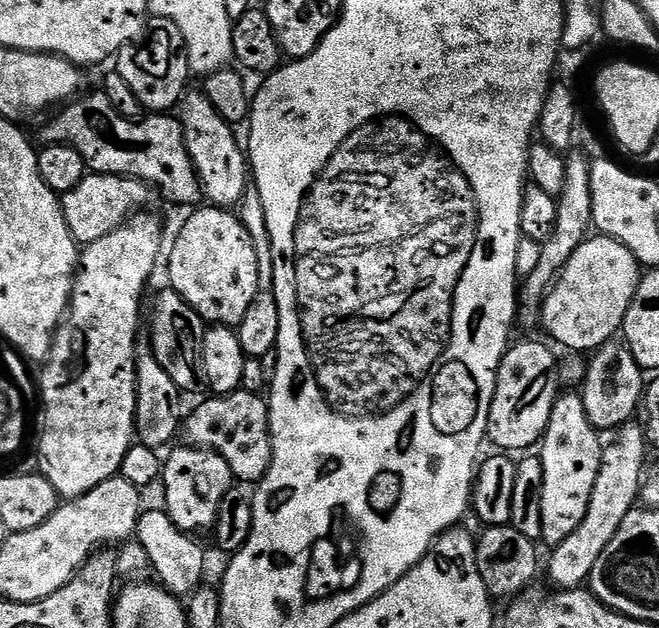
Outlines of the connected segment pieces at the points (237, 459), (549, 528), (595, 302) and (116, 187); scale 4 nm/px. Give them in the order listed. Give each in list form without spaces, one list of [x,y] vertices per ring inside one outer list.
[[[243,390],[229,392],[226,396],[213,395],[211,399],[202,401],[189,416],[187,413],[182,424],[183,435],[188,435],[187,443],[216,452],[228,463],[237,481],[248,486],[255,485],[268,472],[272,461],[267,399]]]
[[[576,390],[564,391],[561,391],[556,397],[552,417],[538,448],[538,455],[544,470],[542,478],[542,540],[543,543],[548,543],[548,546],[561,544],[566,538],[570,538],[570,534],[574,534],[574,530],[578,530],[582,518],[586,518],[586,510],[590,506],[590,494],[594,494],[594,482],[598,482],[602,451],[601,433],[592,425],[590,418],[586,418],[583,395]]]
[[[599,234],[589,235],[574,250],[565,266],[559,272],[552,284],[550,291],[544,296],[542,301],[542,311],[544,310],[544,328],[561,344],[564,348],[569,348],[569,353],[584,354],[580,352],[595,353],[596,349],[603,344],[609,343],[612,336],[621,331],[624,327],[624,319],[628,313],[628,307],[634,297],[636,297],[636,287],[640,285],[642,275],[642,265],[630,254],[622,242],[618,242],[609,236]]]
[[[92,172],[86,174],[82,182],[74,186],[74,190],[60,196],[60,205],[72,237],[76,239],[77,244],[87,246],[118,230],[118,226],[122,226],[130,217],[141,211],[147,205],[144,203],[148,200],[148,192],[150,193],[149,185],[132,176],[111,176]]]

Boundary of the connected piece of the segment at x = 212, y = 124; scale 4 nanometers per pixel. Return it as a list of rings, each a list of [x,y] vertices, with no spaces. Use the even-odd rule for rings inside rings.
[[[189,91],[183,97],[178,112],[180,125],[184,128],[184,141],[200,178],[200,186],[205,197],[208,196],[217,208],[232,210],[243,201],[250,188],[250,161],[245,149],[236,141],[237,129],[224,120],[215,109],[214,103],[203,91]],[[181,111],[181,112],[180,112]],[[236,204],[236,205],[235,205]]]

